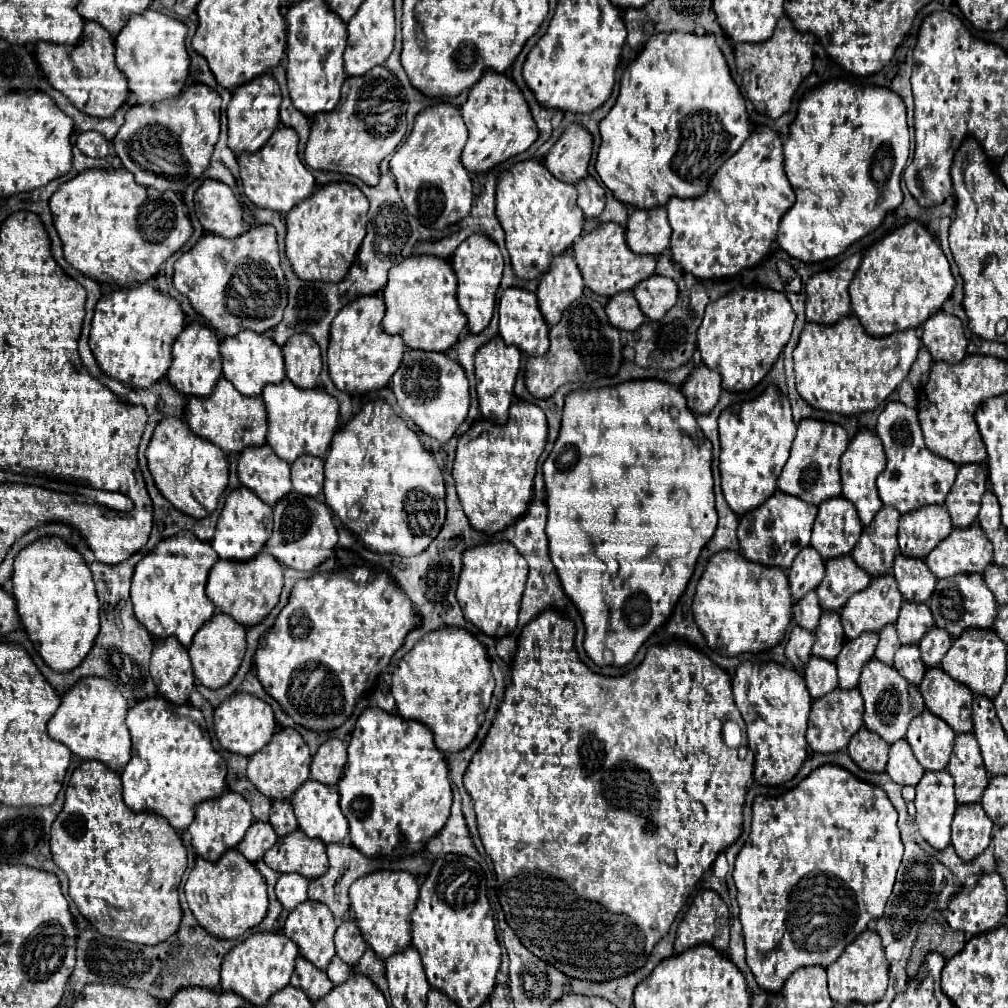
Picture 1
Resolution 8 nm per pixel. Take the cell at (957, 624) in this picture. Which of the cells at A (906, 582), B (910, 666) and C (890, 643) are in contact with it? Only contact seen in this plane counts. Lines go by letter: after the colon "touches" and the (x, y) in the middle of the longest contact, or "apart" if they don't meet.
A: touches (932, 591)
B: apart
C: apart

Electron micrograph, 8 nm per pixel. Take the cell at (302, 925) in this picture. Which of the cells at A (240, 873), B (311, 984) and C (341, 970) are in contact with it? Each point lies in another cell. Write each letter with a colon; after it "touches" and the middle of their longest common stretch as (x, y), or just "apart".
A: apart
B: touches (311, 962)
C: touches (329, 962)

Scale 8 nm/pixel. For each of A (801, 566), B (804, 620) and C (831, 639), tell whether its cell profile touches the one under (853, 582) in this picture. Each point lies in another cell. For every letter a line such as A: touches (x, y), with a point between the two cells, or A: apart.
A: touches (823, 575)
B: touches (818, 599)
C: touches (831, 610)

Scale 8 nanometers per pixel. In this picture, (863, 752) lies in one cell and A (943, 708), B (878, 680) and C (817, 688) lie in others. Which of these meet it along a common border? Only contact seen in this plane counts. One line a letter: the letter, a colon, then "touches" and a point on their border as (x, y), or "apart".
A: apart
B: touches (877, 733)
C: apart

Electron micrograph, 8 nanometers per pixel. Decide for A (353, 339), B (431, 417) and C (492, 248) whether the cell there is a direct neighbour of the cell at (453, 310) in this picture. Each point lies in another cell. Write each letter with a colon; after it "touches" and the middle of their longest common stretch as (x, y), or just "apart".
A: touches (383, 326)
B: touches (425, 349)
C: touches (455, 295)

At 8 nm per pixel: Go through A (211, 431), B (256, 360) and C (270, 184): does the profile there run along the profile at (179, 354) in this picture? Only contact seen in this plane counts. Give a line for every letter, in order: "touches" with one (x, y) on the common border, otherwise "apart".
A: touches (211, 390)
B: touches (221, 358)
C: apart

